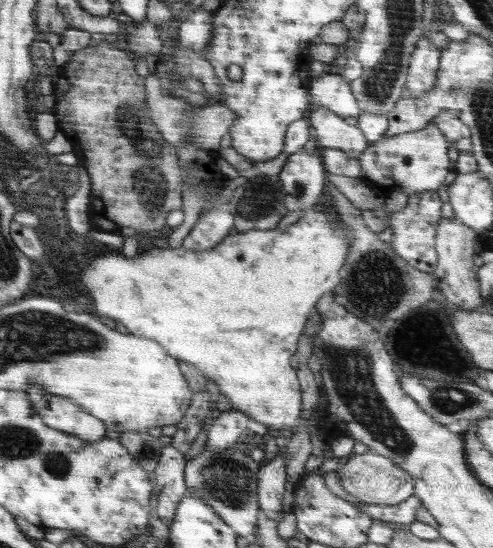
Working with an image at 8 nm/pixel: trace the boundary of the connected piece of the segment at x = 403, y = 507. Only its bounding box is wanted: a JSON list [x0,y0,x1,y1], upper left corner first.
[362,495,424,528]

